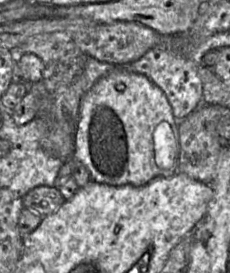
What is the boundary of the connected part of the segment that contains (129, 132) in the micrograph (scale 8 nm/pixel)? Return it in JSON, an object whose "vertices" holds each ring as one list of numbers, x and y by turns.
{"vertices":[[117,68,107,76,100,78,95,82,95,84,88,90,81,98,79,107,79,120,77,122,77,129,75,135,75,151,72,160,66,161,61,169,59,170,58,176,55,181,55,188,59,188,63,183,72,176,73,167,72,161,77,161,82,163,90,172,91,180,107,184,111,186,124,186,132,185,135,187,141,187,157,177,171,177,178,172,178,160,180,153,180,138,178,130,179,121,174,117,172,107,164,94,164,92,155,85,149,78,142,74,130,72,125,68]]}

